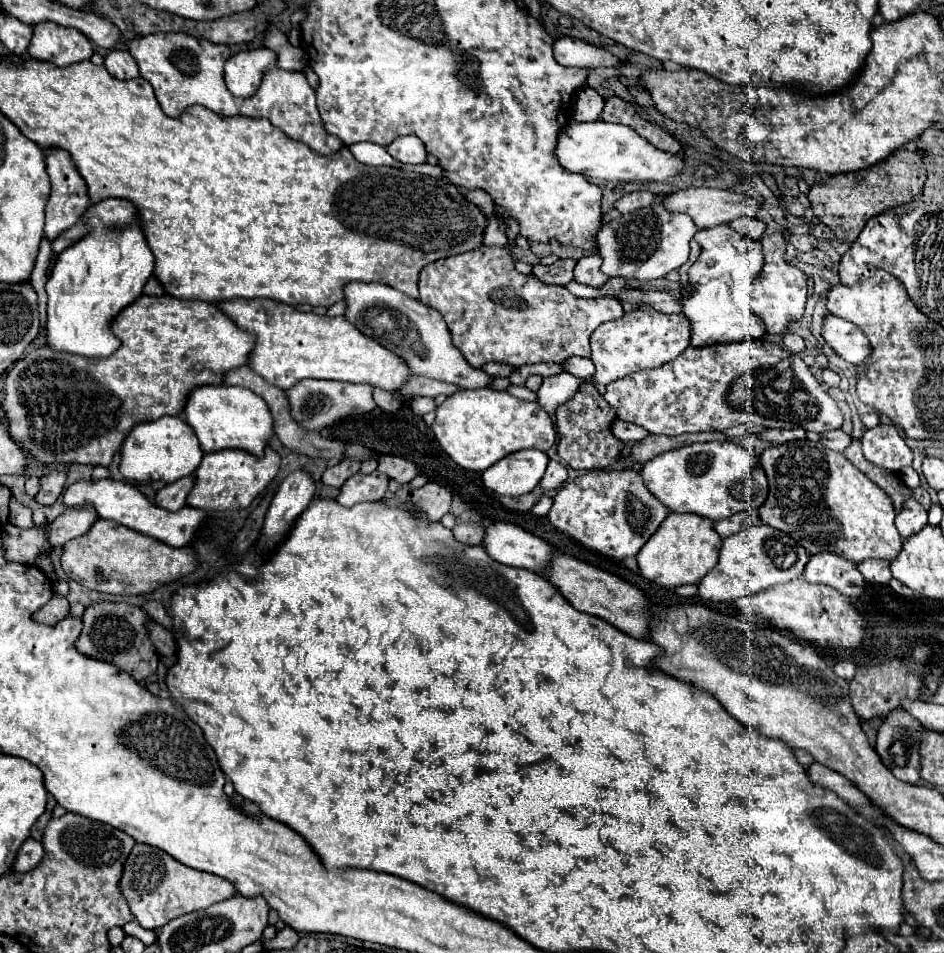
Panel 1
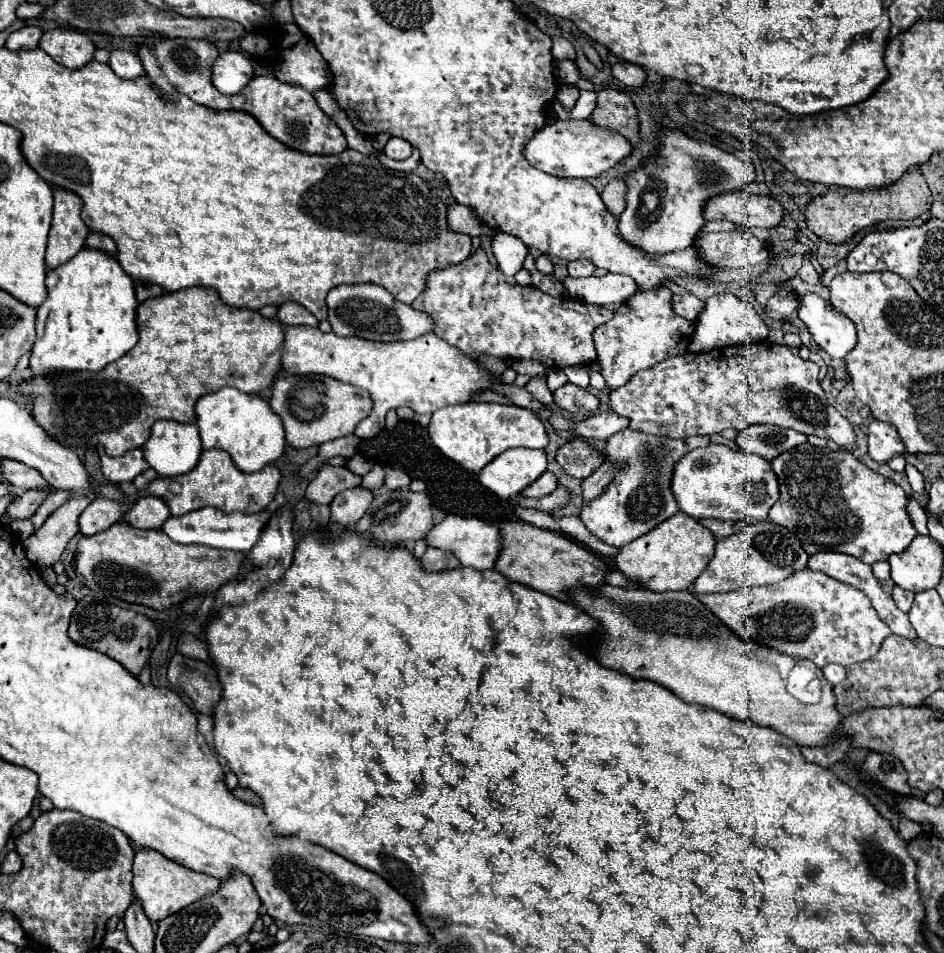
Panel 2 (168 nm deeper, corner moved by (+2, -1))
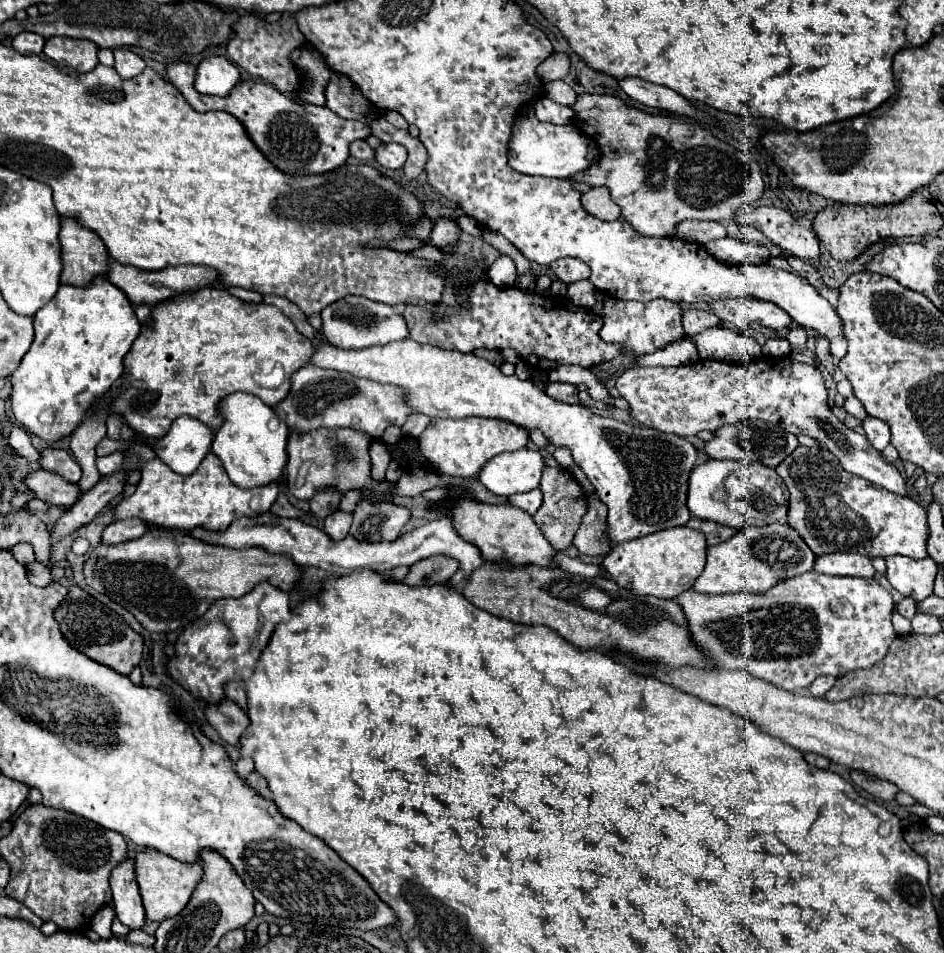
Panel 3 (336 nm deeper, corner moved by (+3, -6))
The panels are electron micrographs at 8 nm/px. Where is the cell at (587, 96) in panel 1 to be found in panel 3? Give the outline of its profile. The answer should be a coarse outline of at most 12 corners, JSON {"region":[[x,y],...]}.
{"region":[[548,98],[536,102],[536,118],[570,124],[574,110]]}

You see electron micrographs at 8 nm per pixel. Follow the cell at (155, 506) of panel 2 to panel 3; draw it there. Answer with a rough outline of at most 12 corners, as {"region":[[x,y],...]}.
{"region":[[140,518],[114,520],[102,530],[102,544],[114,546],[146,532]]}

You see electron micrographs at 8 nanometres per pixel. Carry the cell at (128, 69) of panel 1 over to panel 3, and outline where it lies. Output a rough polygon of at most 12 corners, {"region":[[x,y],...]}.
{"region":[[114,50],[114,68],[124,80],[138,76],[146,66],[138,54]]}

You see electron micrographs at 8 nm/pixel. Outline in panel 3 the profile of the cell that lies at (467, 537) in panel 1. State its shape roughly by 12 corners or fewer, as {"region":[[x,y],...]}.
{"region":[[448,556],[412,564],[408,586],[444,584],[456,570]]}

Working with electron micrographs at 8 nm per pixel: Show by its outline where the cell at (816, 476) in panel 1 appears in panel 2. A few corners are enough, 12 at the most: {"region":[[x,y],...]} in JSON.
{"region":[[803,443],[771,469],[769,521],[809,555],[873,565],[917,535],[903,489]]}

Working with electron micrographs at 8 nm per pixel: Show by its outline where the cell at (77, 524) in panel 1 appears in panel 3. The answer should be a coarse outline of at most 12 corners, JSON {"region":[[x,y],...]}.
{"region":[[212,452],[190,476],[146,460],[118,518],[222,532],[268,512],[278,484],[242,490]]}

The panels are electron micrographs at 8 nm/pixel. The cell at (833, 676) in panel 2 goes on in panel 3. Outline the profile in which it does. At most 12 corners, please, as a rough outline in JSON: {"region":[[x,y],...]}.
{"region":[[818,676],[808,690],[824,696],[836,682],[834,676]]}

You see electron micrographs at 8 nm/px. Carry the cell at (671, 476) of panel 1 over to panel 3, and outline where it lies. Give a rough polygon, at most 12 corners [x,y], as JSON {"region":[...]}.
{"region":[[706,460],[690,474],[692,516],[736,530],[786,520],[776,470]]}

